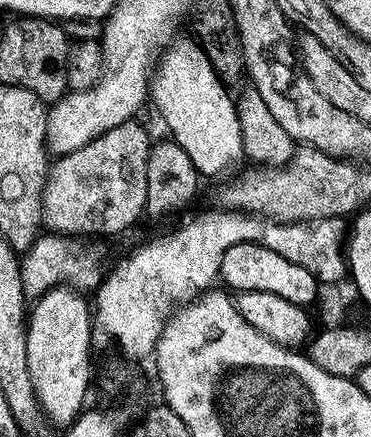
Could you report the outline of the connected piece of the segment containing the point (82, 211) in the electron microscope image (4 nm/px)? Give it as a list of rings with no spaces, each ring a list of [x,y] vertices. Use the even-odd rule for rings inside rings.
[[[130,120],[115,127],[111,127],[107,132],[100,134],[93,141],[85,146],[71,148],[69,154],[61,162],[52,166],[50,175],[45,181],[45,212],[43,221],[52,232],[62,235],[89,235],[85,233],[121,233],[124,229],[129,229],[141,217],[141,212],[146,212],[149,200],[147,199],[147,165],[149,163],[149,151],[151,148],[151,136],[143,126],[137,125],[136,120]]]

